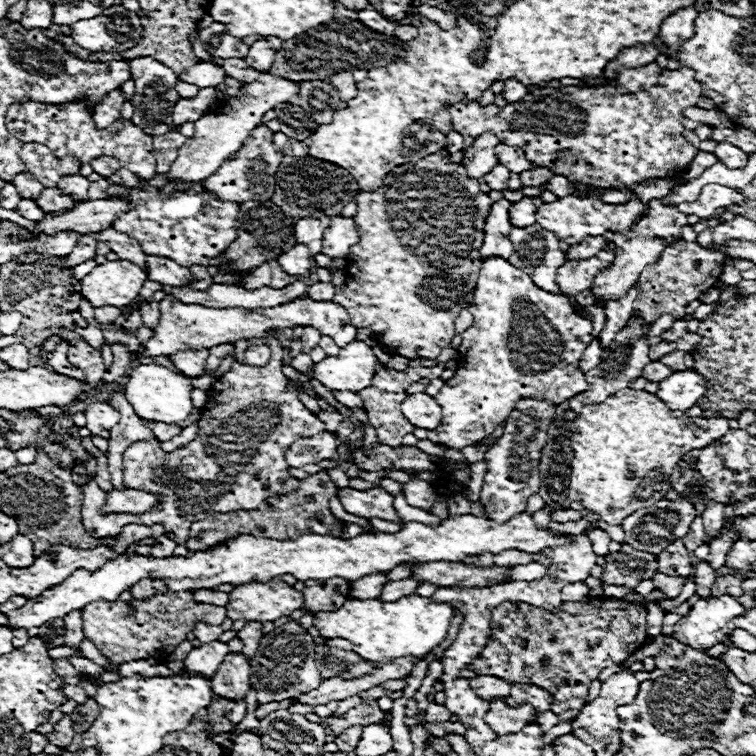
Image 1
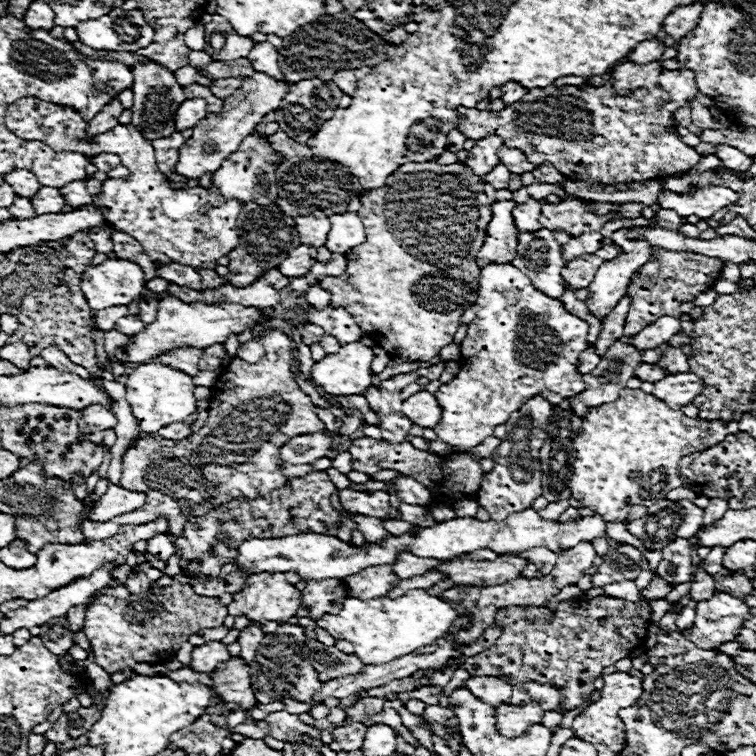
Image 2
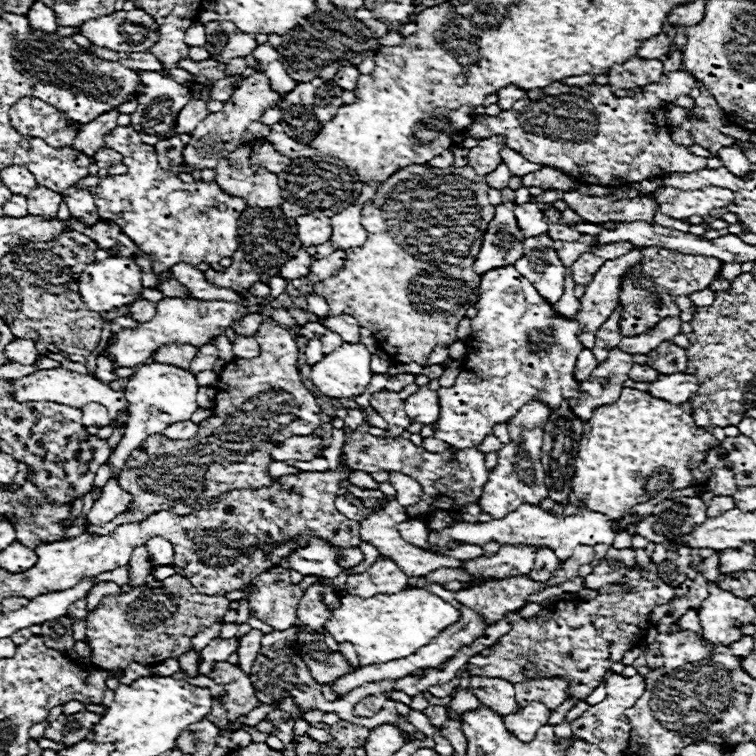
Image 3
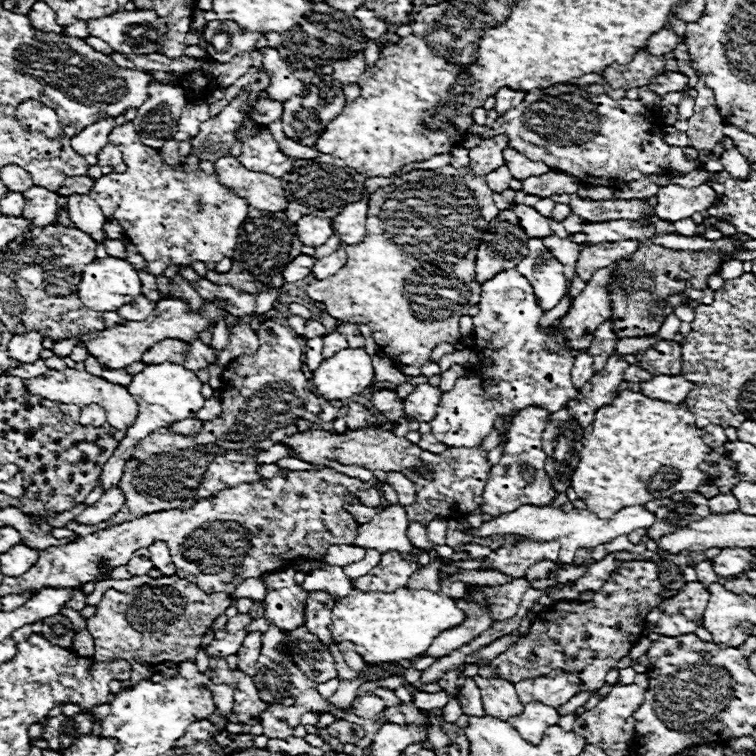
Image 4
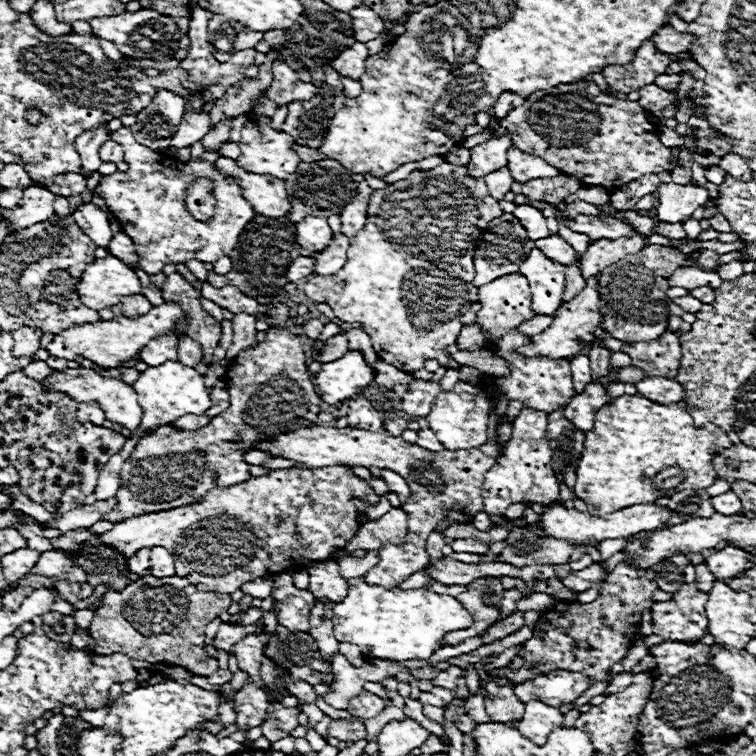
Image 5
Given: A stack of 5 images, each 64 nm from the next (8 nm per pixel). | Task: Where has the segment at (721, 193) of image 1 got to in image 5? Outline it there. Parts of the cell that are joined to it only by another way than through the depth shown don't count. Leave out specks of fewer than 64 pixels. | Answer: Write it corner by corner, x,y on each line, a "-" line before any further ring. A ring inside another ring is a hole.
660,184
656,192
656,218
662,222
684,222
700,206
706,206
710,194
704,186
692,184

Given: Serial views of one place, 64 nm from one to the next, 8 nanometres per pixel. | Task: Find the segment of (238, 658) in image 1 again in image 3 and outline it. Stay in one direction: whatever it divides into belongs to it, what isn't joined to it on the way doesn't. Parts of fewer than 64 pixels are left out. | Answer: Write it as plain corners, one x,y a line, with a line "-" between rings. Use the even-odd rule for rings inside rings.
220,662
220,664
216,664
216,668
208,676
226,690
222,704
224,704
230,720
246,716
252,708
260,706
260,702
254,694
254,686
250,682
250,676
244,670
240,670
238,664

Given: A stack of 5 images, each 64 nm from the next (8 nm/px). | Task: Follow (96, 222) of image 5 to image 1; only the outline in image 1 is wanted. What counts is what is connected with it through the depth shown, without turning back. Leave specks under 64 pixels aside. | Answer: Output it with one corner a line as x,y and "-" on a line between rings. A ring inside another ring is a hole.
80,174
64,176
58,182
58,188
66,190
66,194
72,194
76,200
88,200
88,186
90,186
90,182

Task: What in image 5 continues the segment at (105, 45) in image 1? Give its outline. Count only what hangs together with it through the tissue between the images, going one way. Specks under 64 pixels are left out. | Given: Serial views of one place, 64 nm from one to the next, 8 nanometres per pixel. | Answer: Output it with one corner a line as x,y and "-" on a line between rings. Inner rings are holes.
138,10
138,12
122,12
116,16
106,16
106,18
92,18
92,34
100,36
104,40
114,42
120,50
124,44
130,44
128,34
134,32
138,26
144,26
146,22
164,22
164,16
158,14
156,10

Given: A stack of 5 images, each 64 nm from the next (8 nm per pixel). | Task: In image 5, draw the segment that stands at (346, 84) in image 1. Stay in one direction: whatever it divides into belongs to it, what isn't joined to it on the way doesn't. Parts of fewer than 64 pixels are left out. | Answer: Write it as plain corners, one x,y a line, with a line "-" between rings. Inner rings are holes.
356,42
354,46
350,46
344,52
340,52
340,56
332,60
331,66
341,76
360,80
360,77
365,72
366,58
368,58
366,46
360,44
360,42

